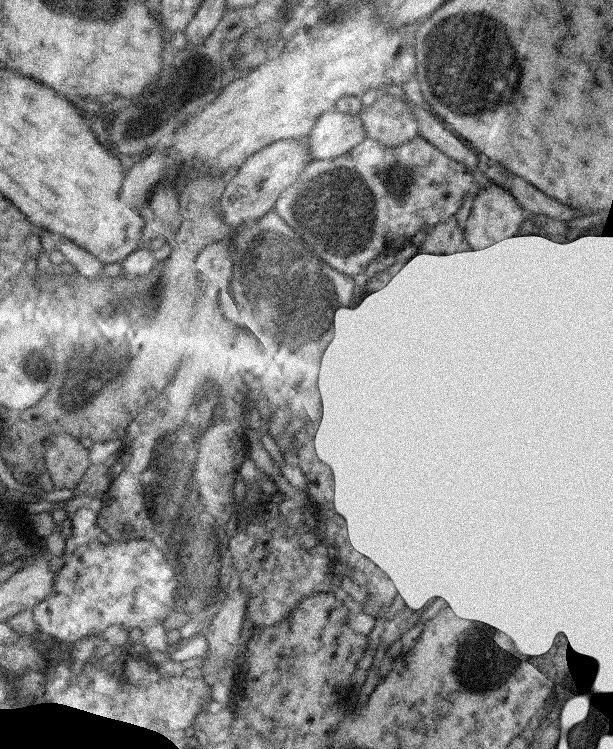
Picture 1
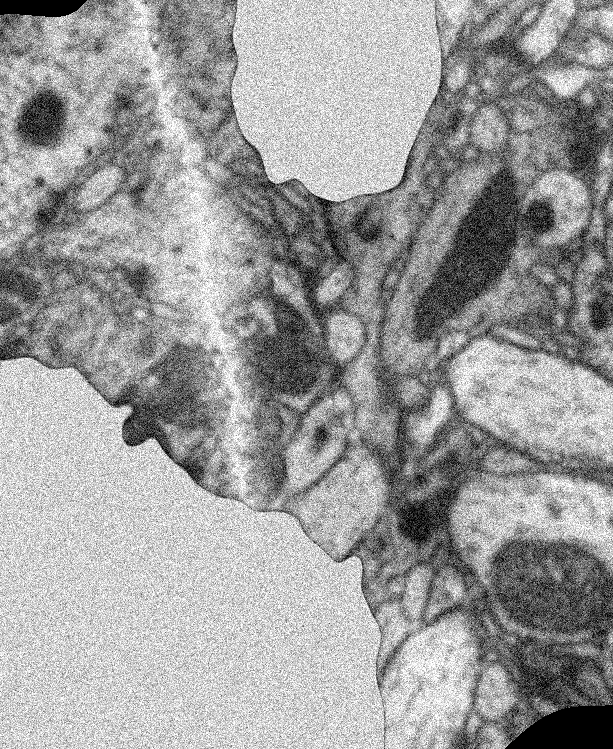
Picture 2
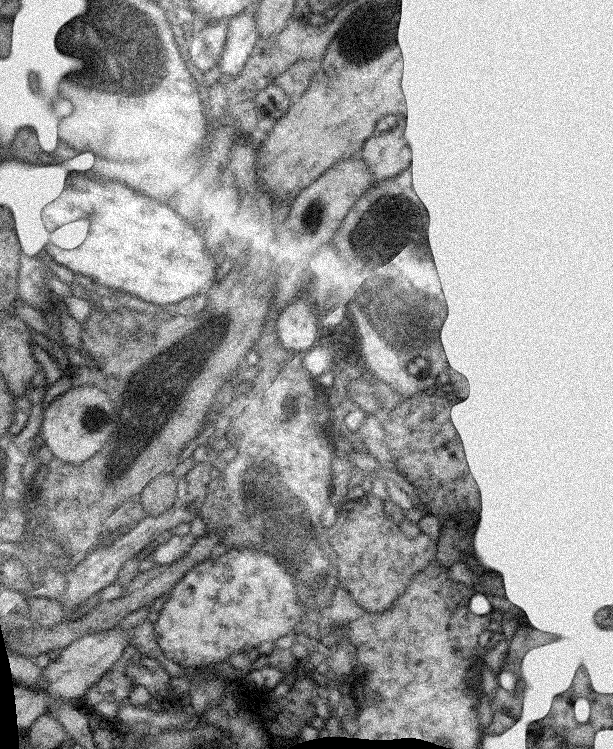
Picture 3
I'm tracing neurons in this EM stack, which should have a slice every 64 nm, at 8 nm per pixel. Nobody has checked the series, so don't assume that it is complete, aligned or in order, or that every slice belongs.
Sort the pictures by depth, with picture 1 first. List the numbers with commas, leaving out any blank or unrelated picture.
1, 2, 3

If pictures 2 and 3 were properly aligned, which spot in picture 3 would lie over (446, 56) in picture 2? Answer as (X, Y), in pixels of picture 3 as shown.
(191, 567)

